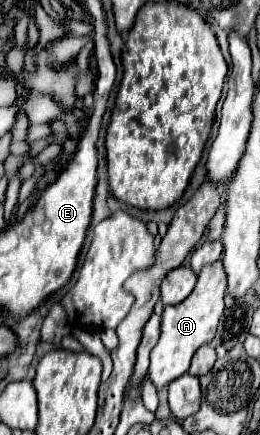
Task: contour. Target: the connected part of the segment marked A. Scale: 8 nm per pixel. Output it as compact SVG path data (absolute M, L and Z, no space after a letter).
M214 262L212 266L206 266L200 272L196 288L184 302L180 302L178 306L164 308L160 338L158 338L158 344L152 348L150 370L148 370L148 378L156 390L160 390L162 386L168 386L172 380L186 374L190 368L192 354L202 344L208 344L214 338L218 320L224 312L224 292L226 292L224 268L222 268L222 262Z

